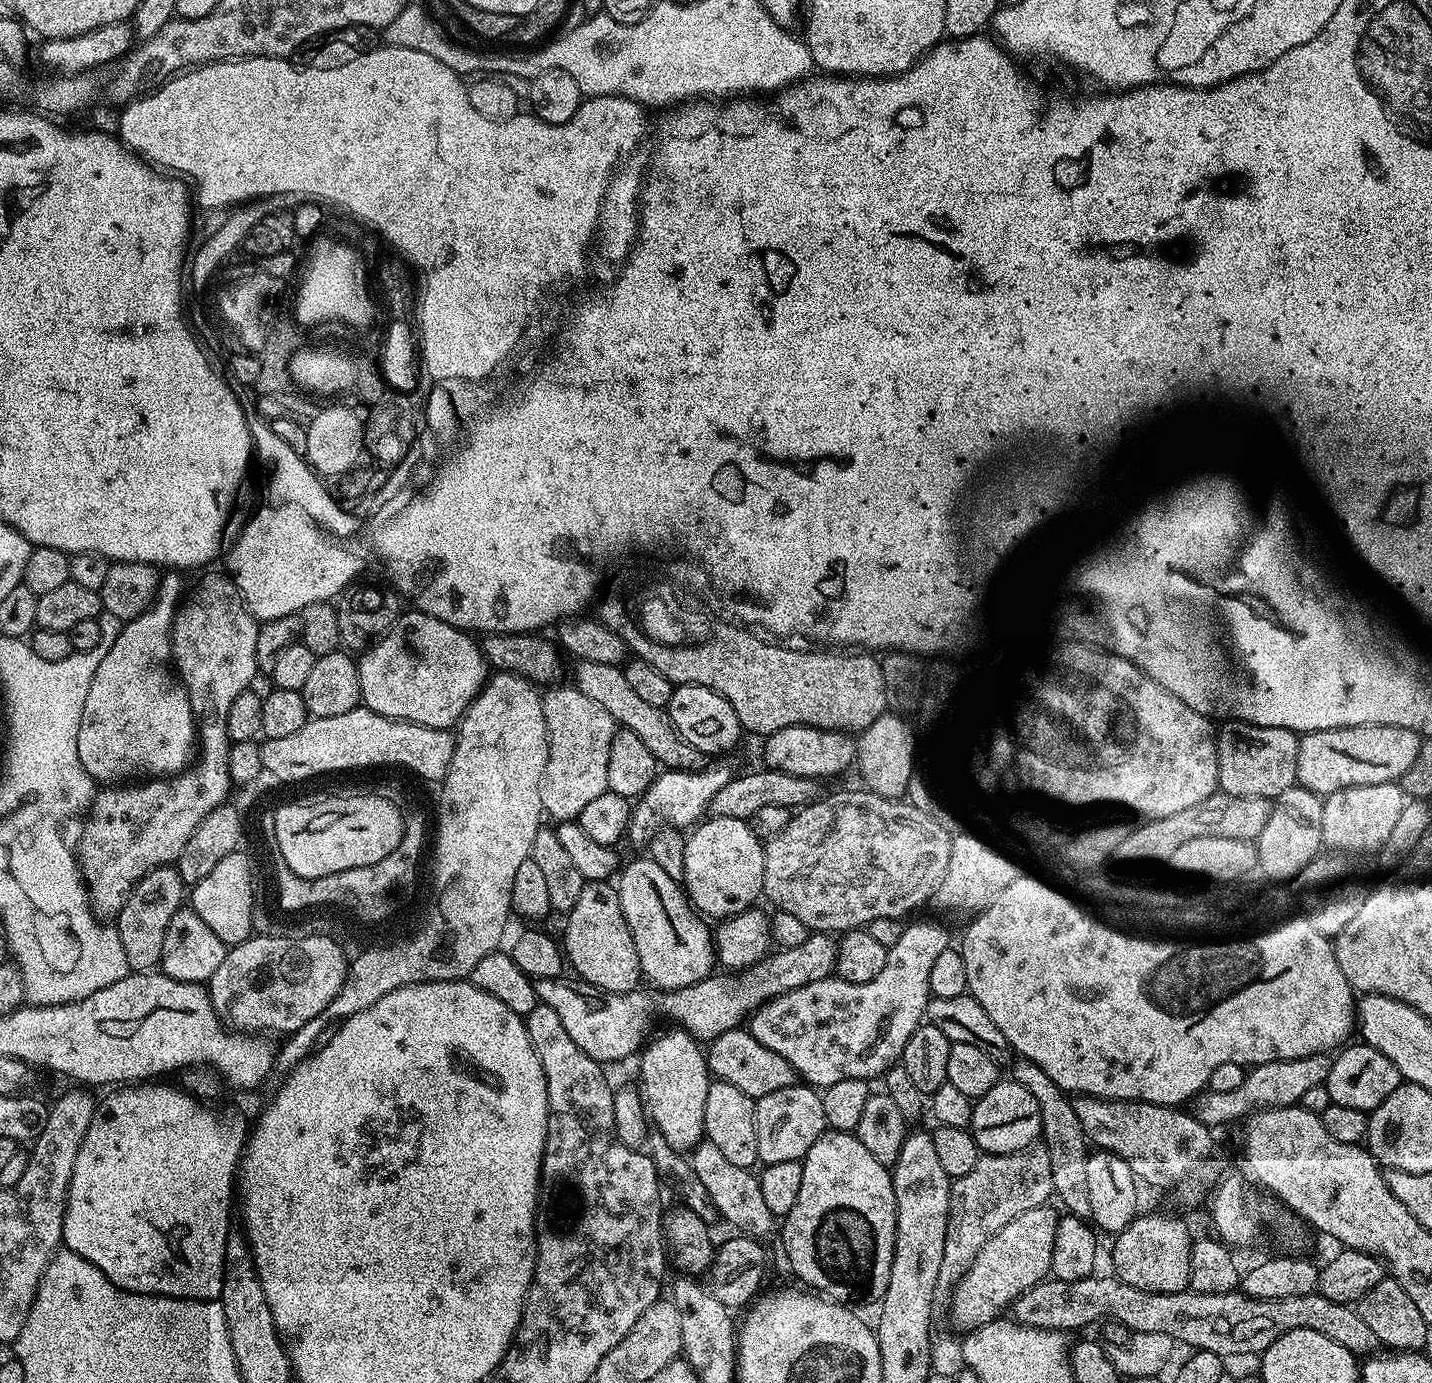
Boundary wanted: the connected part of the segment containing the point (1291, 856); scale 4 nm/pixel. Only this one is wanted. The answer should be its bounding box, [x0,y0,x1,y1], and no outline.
[1254,786,1323,881]

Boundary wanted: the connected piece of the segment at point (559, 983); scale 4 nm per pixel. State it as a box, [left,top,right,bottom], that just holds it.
[535,978,656,1066]

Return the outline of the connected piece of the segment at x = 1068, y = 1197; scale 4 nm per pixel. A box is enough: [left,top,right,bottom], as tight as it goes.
[1011,1058,1091,1218]

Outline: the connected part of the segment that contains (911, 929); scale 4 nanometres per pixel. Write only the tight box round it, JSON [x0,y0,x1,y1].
[752,920,949,1089]

